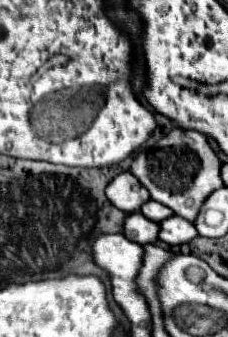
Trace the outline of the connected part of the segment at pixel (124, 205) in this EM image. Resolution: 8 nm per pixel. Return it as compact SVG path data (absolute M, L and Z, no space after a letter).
M123 172L115 176L115 180L111 180L111 184L107 186L107 198L119 210L131 214L139 212L141 206L151 200L151 194L147 188L143 188L143 184L139 184L139 180L131 172Z

